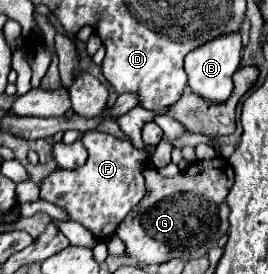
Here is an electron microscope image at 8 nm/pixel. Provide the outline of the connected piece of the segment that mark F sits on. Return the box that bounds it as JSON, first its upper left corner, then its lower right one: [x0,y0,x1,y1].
[40,131,150,241]

